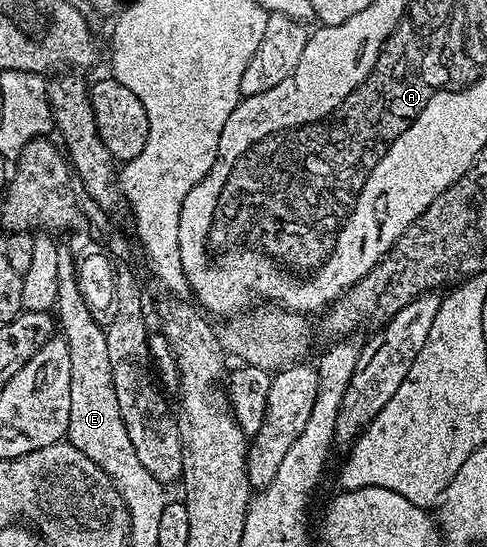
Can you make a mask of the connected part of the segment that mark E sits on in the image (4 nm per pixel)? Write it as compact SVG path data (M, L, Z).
M62 251L59 255L59 291L55 317L60 332L70 347L71 357L71 413L67 434L68 444L74 445L87 459L91 459L115 483L126 504L141 503L141 513L152 514L155 507L166 504L166 486L151 475L139 461L135 448L119 411L119 402L112 385L110 360L107 359L106 330L80 293L74 254Z

